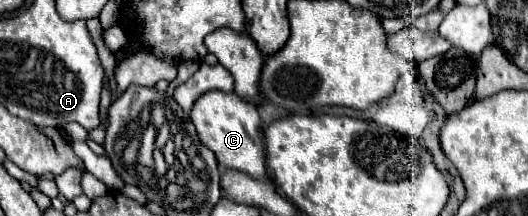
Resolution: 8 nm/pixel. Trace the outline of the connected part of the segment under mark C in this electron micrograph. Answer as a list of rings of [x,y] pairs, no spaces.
[[[211,91],[199,97],[195,109],[191,109],[191,121],[199,129],[199,137],[203,137],[205,145],[215,153],[221,165],[229,169],[239,169],[253,179],[267,177],[263,129],[255,105],[243,103],[243,99],[239,99],[235,93]]]

